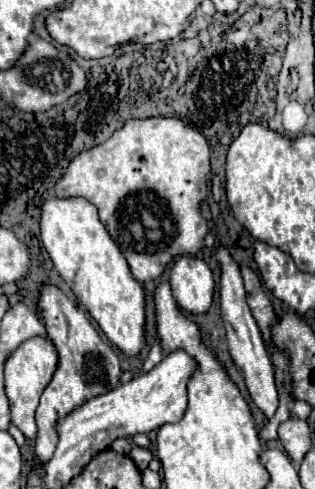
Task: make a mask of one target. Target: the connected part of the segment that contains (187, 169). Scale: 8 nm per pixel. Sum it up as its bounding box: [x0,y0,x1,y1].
[56,117,210,283]

